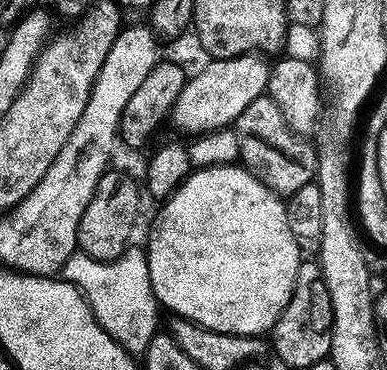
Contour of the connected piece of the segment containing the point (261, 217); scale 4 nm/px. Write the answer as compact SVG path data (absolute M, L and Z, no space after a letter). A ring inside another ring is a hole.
M230 165L227 167L202 167L194 170L193 174L182 183L179 190L171 198L164 200L162 207L165 208L158 213L157 220L153 223L153 232L149 235L149 247L147 246L151 285L155 289L158 304L166 312L174 311L172 314L176 318L198 323L219 333L261 337L272 332L273 326L279 321L279 317L283 313L283 309L287 309L287 305L291 301L297 274L303 262L301 247L291 233L286 200L282 196L276 195L267 185L263 185L261 180L244 166Z

